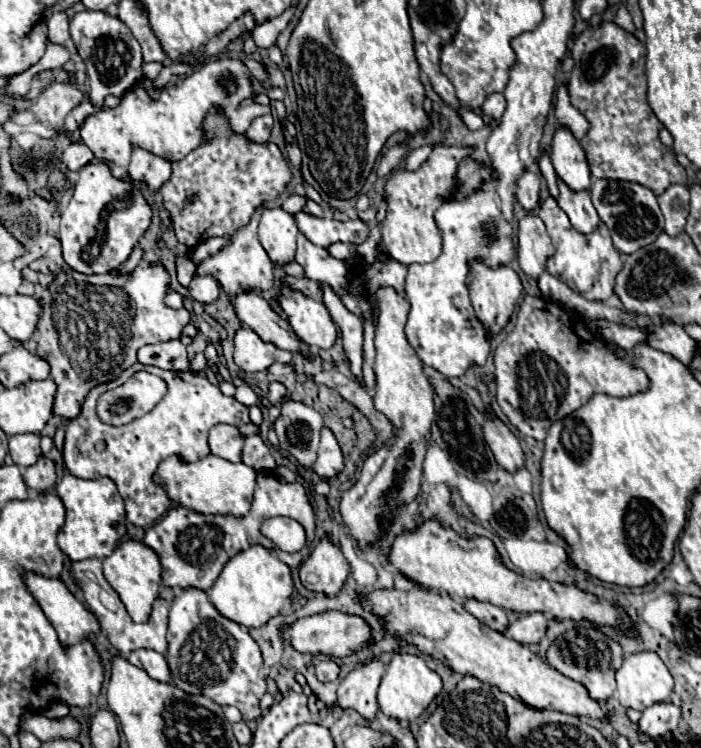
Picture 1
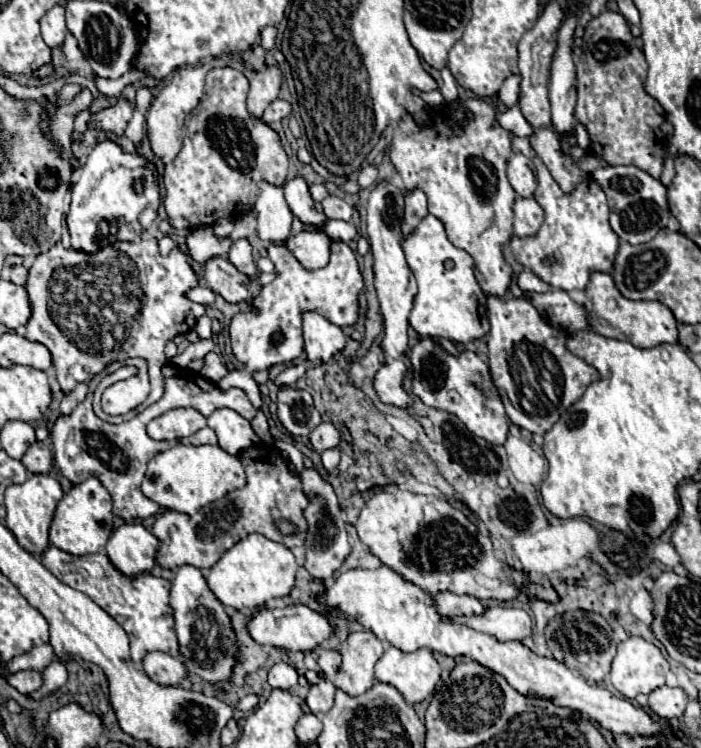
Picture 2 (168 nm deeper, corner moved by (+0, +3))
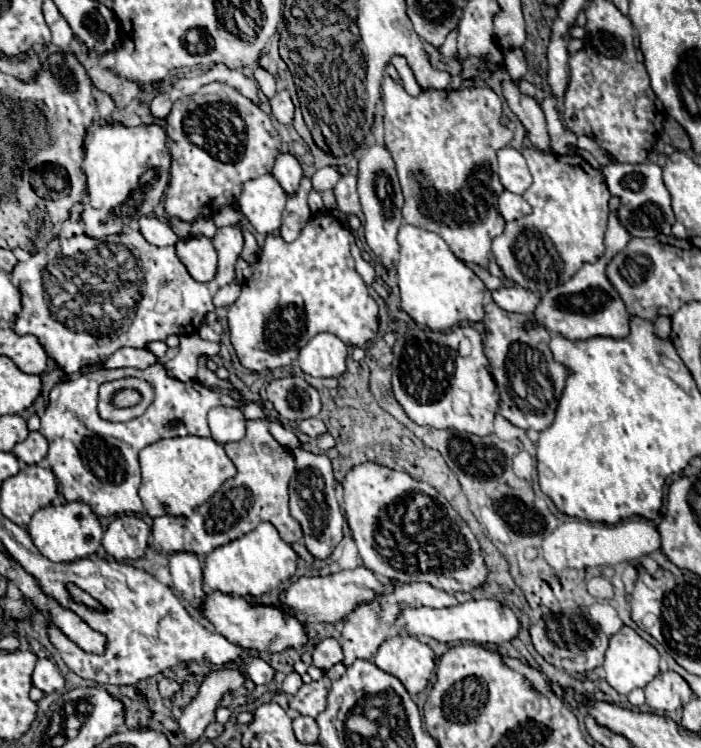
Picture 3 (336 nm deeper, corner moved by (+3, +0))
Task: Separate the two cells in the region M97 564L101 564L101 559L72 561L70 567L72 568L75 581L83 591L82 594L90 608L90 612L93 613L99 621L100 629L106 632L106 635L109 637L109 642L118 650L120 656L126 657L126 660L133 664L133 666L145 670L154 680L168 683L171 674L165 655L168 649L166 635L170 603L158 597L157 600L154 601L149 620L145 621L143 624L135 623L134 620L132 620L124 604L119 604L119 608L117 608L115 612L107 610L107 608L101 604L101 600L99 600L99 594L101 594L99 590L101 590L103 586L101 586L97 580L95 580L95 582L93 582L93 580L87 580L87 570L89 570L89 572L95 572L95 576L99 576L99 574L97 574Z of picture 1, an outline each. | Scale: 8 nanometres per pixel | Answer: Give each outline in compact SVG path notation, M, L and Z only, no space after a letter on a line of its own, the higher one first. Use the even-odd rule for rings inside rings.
M101 559L72 561L70 567L72 568L72 574L74 574L75 581L83 591L82 594L90 608L90 612L98 619L100 629L106 632L112 646L118 650L122 657L127 657L133 650L140 649L154 650L155 652L159 652L159 654L166 655L168 649L166 635L168 630L170 603L158 597L157 600L154 601L149 620L145 621L143 624L135 623L134 620L132 620L124 604L119 604L119 608L117 608L115 612L107 610L107 608L101 604L101 600L99 600L99 594L101 594L99 590L101 590L103 586L101 586L97 580L95 580L95 582L93 582L93 580L87 580L87 570L89 570L89 572L95 572L95 576L99 576L99 574L97 574L97 564L101 564Z
M147 649L133 650L128 654L126 660L133 666L145 670L154 680L162 683L170 681L171 674L164 654Z

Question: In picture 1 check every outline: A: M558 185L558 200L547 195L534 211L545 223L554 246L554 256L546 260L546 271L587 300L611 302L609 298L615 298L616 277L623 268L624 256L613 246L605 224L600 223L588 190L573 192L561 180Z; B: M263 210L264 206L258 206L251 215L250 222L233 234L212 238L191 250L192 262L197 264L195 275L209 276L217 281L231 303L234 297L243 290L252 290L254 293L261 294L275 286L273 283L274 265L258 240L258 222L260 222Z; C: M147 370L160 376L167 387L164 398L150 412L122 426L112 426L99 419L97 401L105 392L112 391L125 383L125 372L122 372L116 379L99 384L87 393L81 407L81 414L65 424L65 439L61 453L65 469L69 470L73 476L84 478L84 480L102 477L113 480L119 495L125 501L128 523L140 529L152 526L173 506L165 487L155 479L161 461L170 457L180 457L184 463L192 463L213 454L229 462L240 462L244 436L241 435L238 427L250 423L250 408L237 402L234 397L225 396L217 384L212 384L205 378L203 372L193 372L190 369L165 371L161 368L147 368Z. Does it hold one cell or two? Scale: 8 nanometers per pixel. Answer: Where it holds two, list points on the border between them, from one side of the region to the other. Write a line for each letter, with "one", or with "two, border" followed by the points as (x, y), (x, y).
A: two, border (557, 200), (558, 207), (568, 218), (569, 222), (581, 233), (592, 231), (600, 223)
B: two, border (230, 235), (230, 240), (225, 245), (213, 255), (209, 255), (197, 264)
C: two, border (237, 427), (223, 422), (213, 425), (207, 432), (207, 445), (210, 453)

